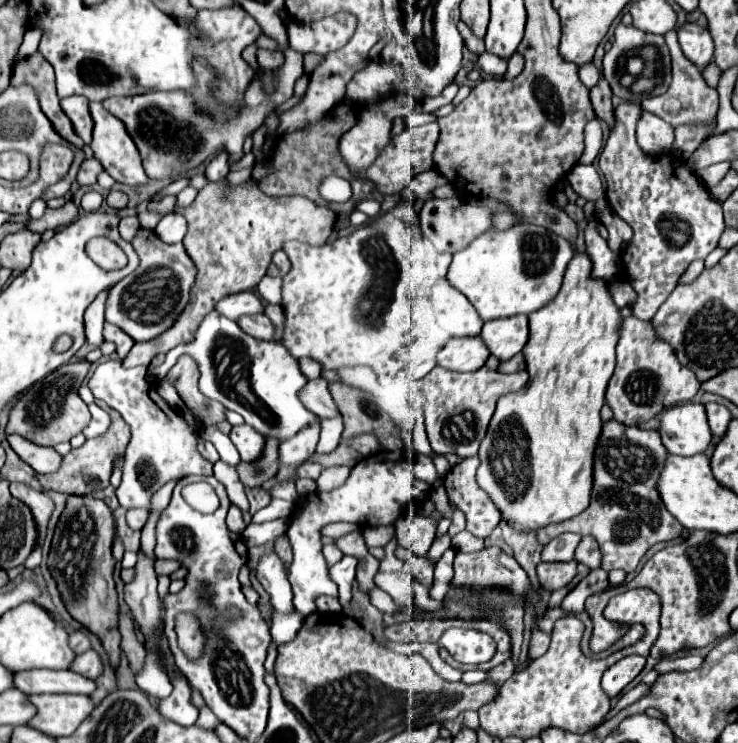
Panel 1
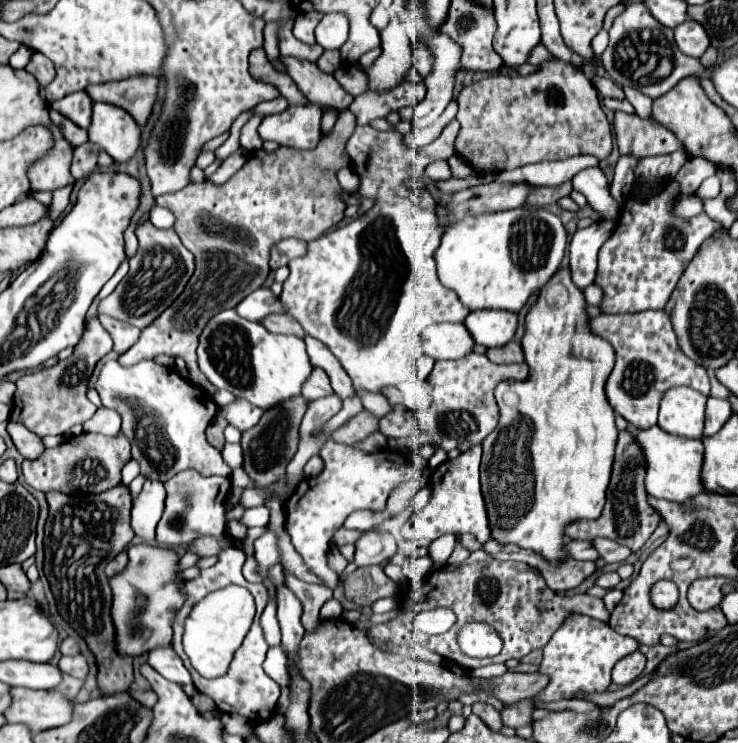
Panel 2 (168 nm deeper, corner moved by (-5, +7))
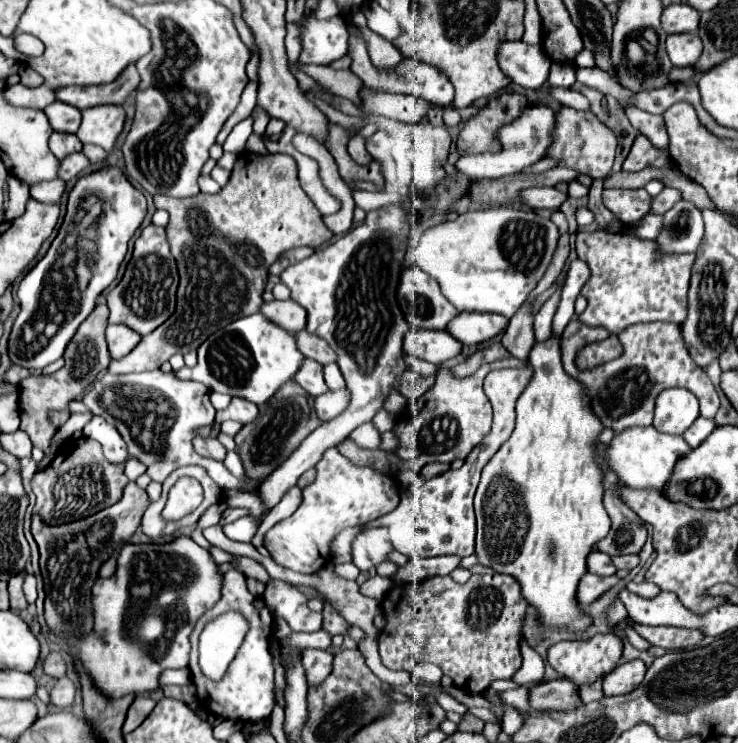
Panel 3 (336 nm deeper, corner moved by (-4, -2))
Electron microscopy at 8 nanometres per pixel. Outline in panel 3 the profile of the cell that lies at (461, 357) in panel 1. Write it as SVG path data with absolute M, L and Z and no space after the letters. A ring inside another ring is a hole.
M412 329L404 337L404 349L424 361L440 365L462 353L462 343L448 335L448 331Z

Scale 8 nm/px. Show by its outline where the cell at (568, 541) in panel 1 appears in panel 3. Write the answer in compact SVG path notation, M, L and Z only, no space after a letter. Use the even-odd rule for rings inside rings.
M592 551L588 555L588 571L596 573L596 575L614 575L616 567L610 561L610 555L600 553L600 551Z

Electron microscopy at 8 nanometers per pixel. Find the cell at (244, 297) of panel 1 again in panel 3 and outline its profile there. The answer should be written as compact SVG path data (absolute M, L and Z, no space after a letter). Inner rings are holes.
M292 299L262 303L260 313L268 321L276 323L278 327L282 327L282 329L286 329L290 333L296 333L296 331L306 327L306 311L304 311L304 307L300 307Z

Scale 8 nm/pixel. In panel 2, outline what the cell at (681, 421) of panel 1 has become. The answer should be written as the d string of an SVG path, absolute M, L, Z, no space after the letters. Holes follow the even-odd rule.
M677 386L665 392L659 408L659 426L669 434L701 438L705 420L707 396L689 388Z

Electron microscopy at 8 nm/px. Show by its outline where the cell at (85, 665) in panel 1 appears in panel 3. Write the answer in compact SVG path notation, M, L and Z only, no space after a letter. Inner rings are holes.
M66 675L56 681L56 685L54 685L52 693L50 693L52 703L54 703L56 707L68 707L68 705L72 705L74 695L76 695L76 685L74 685L74 683L70 681L70 677L66 677Z

